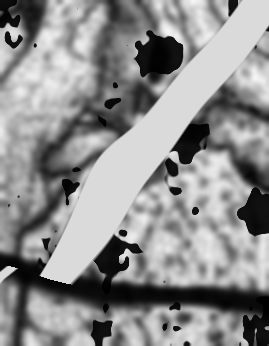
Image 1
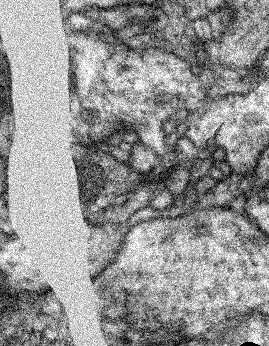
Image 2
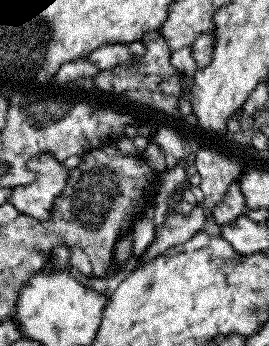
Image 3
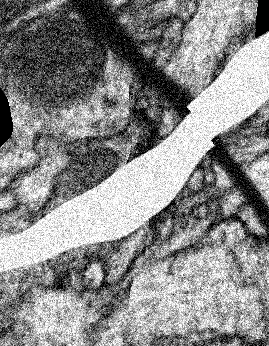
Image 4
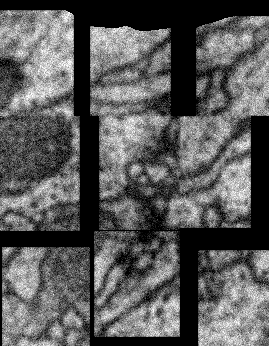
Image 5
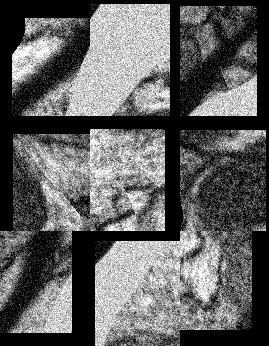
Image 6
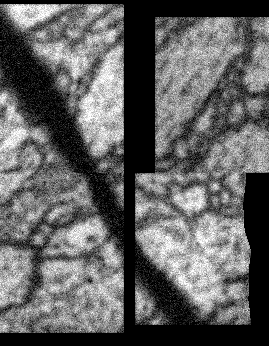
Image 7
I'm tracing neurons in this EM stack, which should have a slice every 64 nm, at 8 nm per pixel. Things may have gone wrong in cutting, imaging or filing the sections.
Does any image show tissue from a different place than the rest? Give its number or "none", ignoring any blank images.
1

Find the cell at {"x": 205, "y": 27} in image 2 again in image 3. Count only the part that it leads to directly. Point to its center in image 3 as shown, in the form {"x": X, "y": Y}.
{"x": 184, "y": 59}

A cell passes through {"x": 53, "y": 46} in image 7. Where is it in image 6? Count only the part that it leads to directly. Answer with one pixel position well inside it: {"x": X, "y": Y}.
{"x": 12, "y": 238}

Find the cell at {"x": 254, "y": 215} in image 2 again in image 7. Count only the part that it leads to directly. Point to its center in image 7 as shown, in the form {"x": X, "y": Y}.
{"x": 192, "y": 201}

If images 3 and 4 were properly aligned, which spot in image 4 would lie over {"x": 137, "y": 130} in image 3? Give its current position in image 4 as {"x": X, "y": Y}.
{"x": 139, "y": 93}

